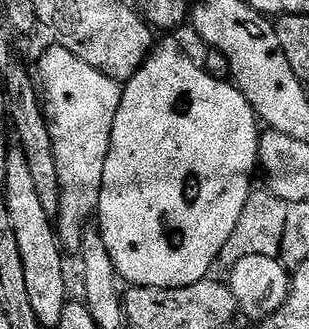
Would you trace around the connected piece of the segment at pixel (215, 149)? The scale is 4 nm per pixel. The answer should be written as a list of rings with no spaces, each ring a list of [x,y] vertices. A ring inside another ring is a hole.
[[[165,40],[154,47],[141,69],[132,78],[124,81],[119,114],[115,114],[115,126],[111,130],[111,150],[107,154],[107,163],[103,165],[103,186],[95,216],[98,221],[101,219],[99,231],[103,244],[107,246],[107,254],[111,254],[111,262],[117,275],[126,285],[134,288],[182,288],[204,280],[212,273],[209,271],[212,270],[213,263],[218,263],[223,246],[227,246],[227,238],[235,234],[235,226],[243,215],[243,208],[247,206],[247,198],[255,188],[253,171],[256,173],[259,168],[257,155],[263,128],[251,102],[247,102],[236,84],[225,80],[204,72],[175,41]]]

